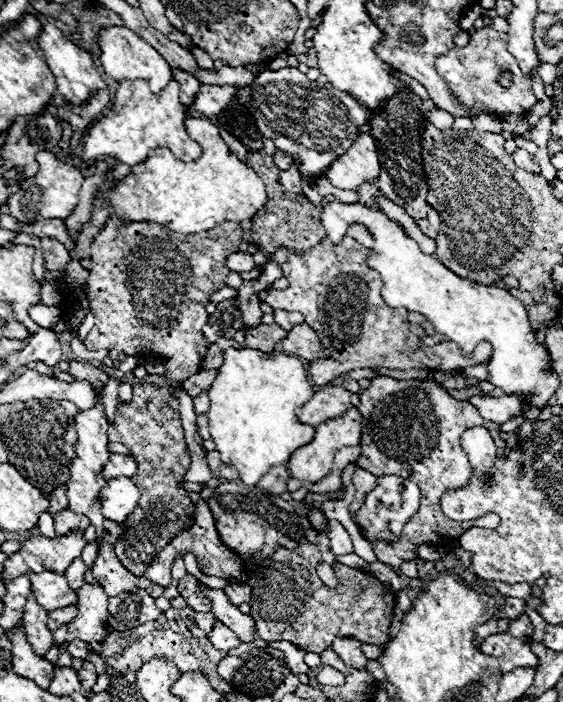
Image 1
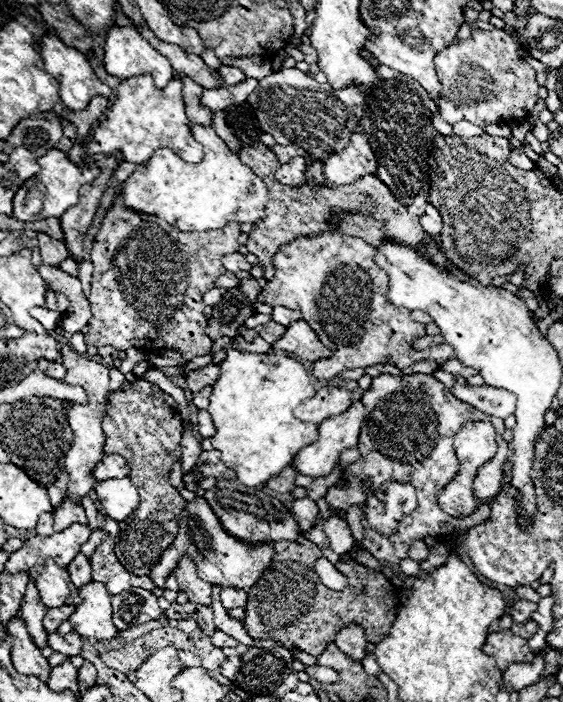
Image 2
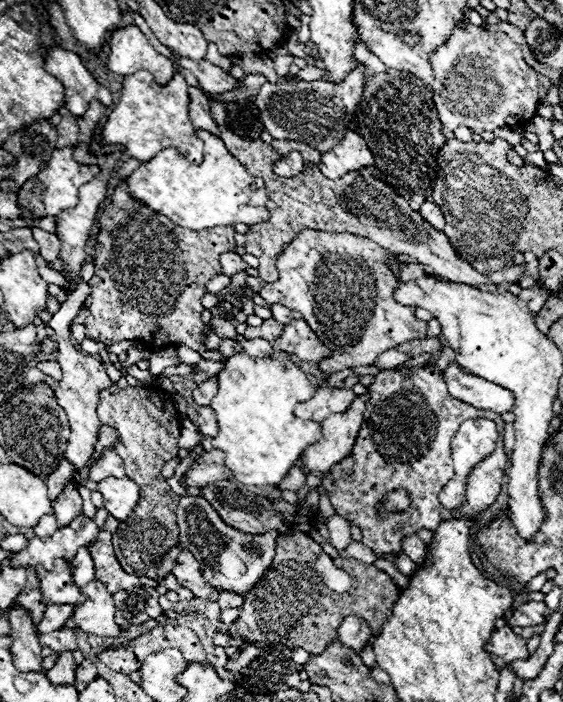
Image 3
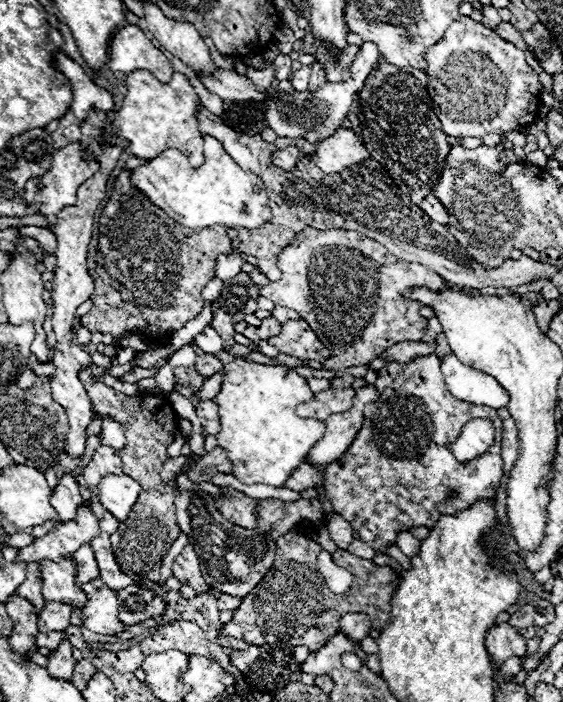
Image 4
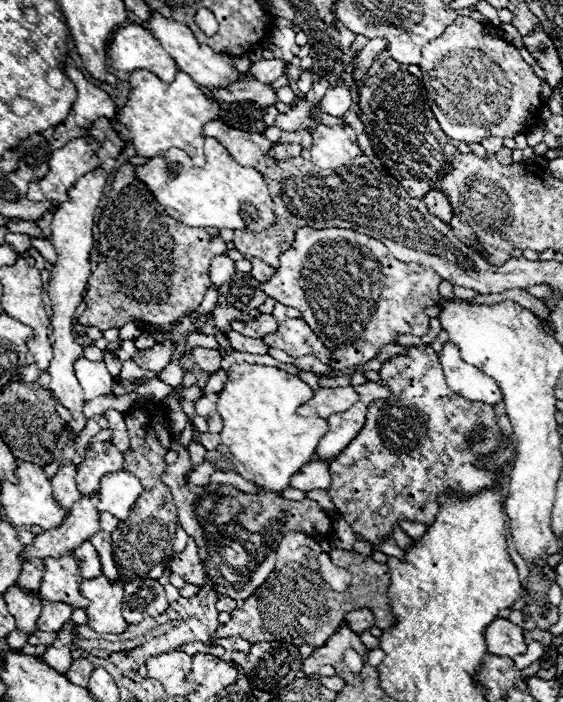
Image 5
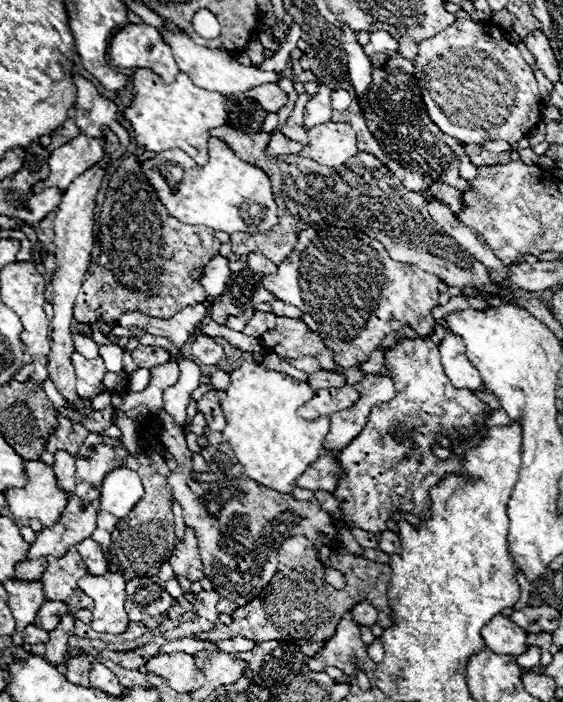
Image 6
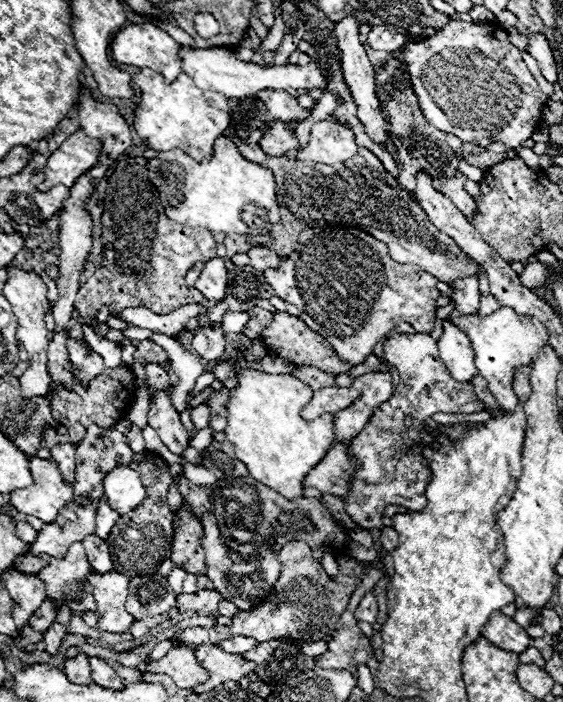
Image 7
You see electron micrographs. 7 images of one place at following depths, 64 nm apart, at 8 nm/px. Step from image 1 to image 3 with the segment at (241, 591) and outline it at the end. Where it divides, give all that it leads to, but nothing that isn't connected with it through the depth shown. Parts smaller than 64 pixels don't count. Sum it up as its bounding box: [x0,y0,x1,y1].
[218,590,244,610]

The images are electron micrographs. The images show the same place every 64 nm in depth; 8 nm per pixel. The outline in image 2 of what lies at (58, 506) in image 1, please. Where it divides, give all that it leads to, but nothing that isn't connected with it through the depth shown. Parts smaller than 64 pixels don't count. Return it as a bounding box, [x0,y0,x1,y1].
[48,470,68,508]

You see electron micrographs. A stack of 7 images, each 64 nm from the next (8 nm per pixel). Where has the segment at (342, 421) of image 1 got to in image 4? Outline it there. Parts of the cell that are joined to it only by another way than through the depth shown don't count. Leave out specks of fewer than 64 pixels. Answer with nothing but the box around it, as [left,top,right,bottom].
[308,384,380,468]

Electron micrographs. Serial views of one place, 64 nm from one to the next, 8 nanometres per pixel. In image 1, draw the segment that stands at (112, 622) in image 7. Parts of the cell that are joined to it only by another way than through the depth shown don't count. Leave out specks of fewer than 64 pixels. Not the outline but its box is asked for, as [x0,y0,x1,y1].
[64,584,110,644]

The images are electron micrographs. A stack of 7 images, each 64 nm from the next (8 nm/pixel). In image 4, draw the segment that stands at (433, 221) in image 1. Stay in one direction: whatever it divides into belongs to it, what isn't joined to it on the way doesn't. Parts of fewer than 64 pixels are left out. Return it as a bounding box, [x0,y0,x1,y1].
[420,194,448,224]

